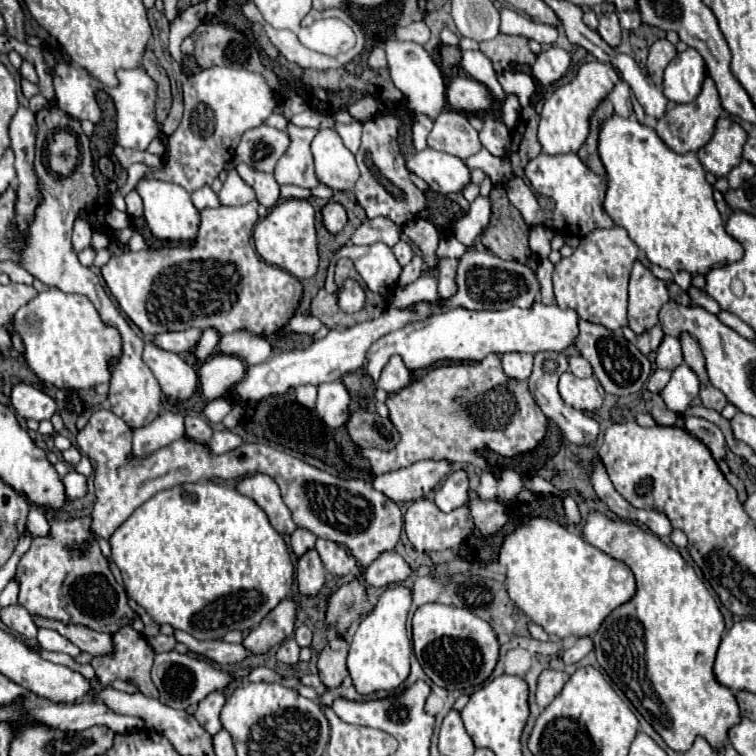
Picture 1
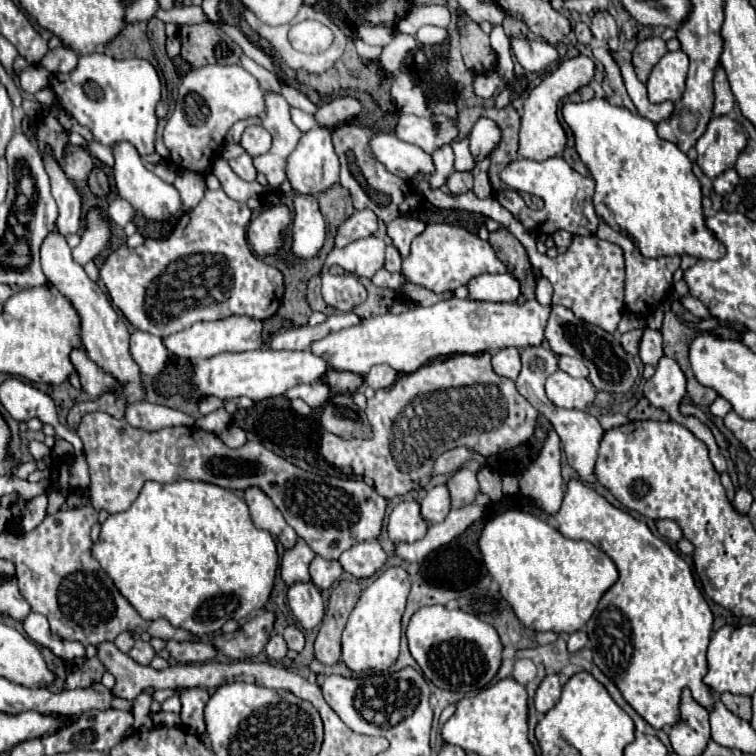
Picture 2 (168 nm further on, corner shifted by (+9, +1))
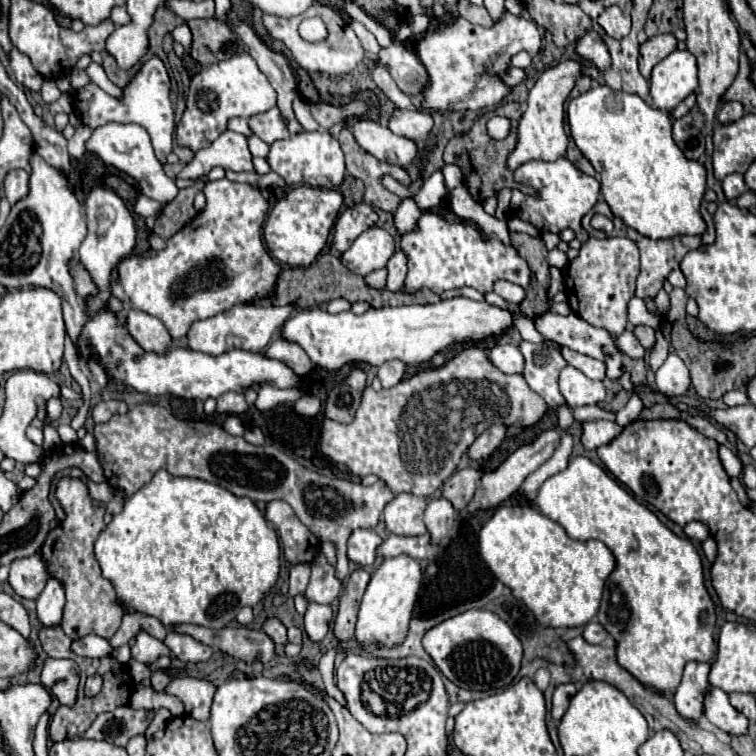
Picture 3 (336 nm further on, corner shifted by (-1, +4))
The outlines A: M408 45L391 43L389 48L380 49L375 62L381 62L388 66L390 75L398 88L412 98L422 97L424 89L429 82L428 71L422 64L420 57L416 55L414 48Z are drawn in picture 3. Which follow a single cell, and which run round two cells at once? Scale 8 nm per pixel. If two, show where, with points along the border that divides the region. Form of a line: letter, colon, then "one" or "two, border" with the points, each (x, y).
A: one

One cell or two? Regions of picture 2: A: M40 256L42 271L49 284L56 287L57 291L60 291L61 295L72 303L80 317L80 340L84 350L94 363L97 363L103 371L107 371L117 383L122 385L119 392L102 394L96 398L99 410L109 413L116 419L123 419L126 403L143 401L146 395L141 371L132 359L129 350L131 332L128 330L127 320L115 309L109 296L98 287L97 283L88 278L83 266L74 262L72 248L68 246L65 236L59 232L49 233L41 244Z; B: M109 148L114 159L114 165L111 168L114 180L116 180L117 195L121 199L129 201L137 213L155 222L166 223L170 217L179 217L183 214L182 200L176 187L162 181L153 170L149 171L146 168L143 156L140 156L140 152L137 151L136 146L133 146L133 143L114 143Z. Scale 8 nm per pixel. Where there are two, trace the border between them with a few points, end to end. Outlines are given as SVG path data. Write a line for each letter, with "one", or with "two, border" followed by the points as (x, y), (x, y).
A: one
B: one

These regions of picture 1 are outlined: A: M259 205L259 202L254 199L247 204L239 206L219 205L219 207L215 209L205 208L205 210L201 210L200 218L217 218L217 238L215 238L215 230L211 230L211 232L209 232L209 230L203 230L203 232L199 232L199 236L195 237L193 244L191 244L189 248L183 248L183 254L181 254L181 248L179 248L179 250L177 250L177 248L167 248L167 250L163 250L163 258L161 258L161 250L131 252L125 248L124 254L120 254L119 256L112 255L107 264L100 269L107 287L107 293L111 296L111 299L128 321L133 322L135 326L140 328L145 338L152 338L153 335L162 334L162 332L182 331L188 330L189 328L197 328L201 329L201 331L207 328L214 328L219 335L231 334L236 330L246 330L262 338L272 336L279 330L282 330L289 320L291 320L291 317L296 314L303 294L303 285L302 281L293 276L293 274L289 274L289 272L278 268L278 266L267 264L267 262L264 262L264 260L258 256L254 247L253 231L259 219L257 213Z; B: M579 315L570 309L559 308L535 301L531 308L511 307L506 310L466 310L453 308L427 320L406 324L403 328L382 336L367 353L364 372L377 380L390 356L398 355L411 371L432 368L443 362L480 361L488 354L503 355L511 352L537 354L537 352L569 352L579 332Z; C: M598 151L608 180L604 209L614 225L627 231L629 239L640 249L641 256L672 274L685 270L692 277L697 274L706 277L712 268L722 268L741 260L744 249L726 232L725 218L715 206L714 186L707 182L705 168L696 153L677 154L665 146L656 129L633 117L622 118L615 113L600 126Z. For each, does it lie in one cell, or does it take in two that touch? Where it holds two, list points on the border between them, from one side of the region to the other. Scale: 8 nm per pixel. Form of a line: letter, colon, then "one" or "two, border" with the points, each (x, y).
A: one
B: one
C: one

